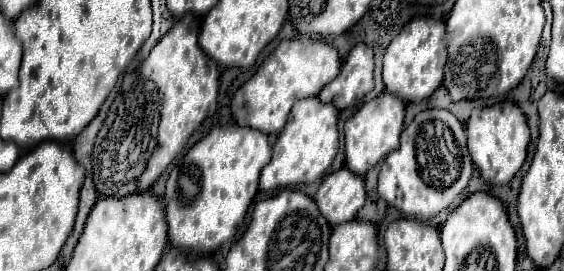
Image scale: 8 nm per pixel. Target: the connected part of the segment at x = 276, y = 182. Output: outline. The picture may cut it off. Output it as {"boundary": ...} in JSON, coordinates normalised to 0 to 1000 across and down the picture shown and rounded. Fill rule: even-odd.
{"boundary":[[[562,354],[523,376],[512,421],[505,472],[498,480],[488,539],[480,598],[466,620],[459,694],[466,708],[516,686],[516,679],[548,679],[566,664],[576,627],[587,613],[601,546],[601,487],[598,487],[598,406],[590,384],[573,384]]]}

